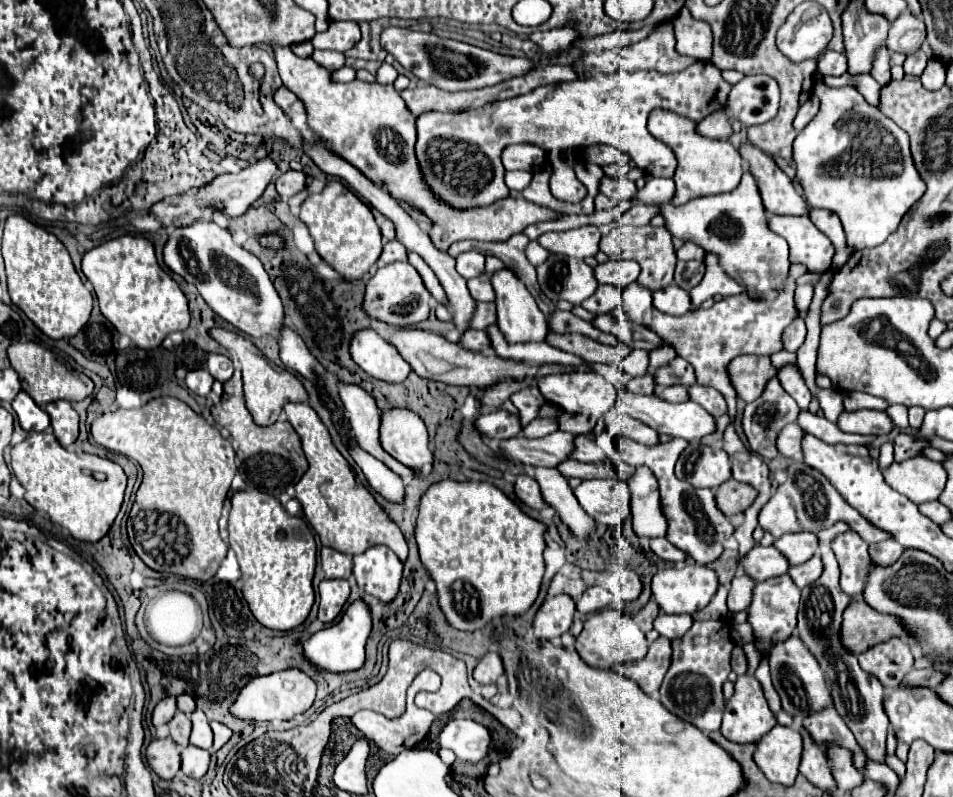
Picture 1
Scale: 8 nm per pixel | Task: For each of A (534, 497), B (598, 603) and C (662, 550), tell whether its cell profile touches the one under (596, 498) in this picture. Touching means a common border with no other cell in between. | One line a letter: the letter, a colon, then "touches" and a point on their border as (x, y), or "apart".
A: apart
B: apart
C: apart

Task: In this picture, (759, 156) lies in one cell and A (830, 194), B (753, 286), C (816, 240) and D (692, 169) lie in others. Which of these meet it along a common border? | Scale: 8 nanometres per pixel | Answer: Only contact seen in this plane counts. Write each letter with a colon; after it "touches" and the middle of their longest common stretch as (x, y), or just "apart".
A: touches (801, 193)
B: touches (757, 188)
C: touches (787, 215)
D: touches (742, 157)

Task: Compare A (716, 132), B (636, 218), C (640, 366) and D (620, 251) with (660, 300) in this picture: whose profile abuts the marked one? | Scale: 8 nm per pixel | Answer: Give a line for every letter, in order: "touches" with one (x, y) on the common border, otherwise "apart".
A: apart
B: apart
C: apart
D: touches (662, 288)

